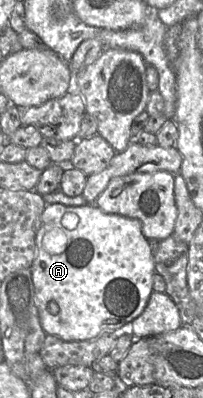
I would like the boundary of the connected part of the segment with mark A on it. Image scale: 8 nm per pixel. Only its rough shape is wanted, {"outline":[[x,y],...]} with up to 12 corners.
{"outline":[[48,204],[31,266],[46,335],[131,324],[153,292],[139,220]]}

